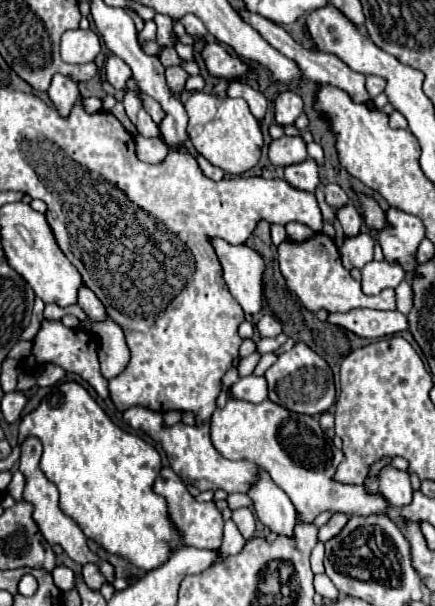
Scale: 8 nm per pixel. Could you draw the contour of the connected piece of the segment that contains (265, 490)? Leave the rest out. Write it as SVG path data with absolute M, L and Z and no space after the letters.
M260 469L260 477L248 495L254 501L258 519L266 527L270 527L278 535L294 537L296 509L290 497L270 479L270 475L264 469Z

